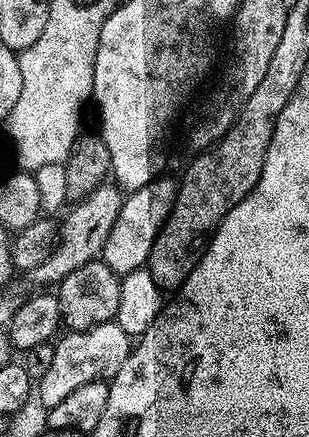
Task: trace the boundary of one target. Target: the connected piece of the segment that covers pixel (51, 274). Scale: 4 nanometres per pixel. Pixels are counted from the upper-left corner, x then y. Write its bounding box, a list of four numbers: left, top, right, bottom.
[31,183,122,286]

